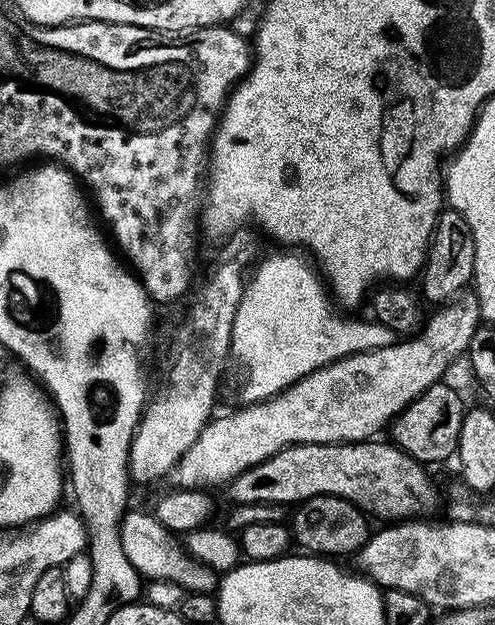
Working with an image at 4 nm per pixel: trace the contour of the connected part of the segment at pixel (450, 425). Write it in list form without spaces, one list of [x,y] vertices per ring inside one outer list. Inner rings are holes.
[[[445,383],[433,384],[426,392],[419,394],[419,398],[412,400],[391,425],[392,443],[400,446],[408,456],[426,466],[437,464],[448,456],[450,459],[456,453],[461,423],[467,411],[467,404],[461,401],[460,394]]]

